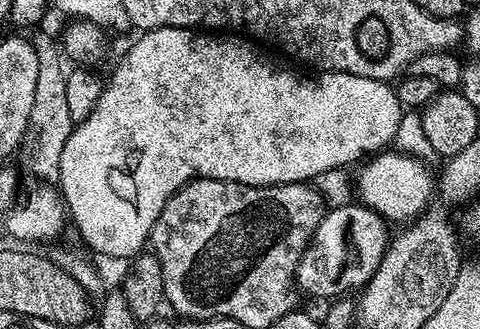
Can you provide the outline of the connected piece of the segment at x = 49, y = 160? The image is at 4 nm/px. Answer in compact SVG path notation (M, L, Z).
M37 29L30 38L38 56L38 77L34 90L34 108L31 109L29 130L22 144L22 155L25 156L24 162L29 172L38 177L35 179L54 184L60 179L62 150L75 130L75 122L67 107L67 71L61 49L57 41L55 44L53 38L42 29Z

